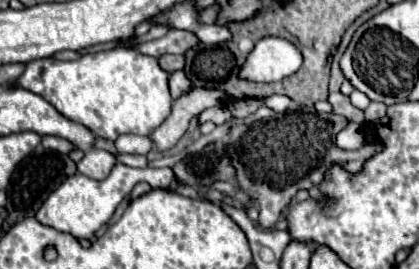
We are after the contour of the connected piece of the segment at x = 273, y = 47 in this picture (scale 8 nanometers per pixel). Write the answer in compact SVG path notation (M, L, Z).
M264 37L248 55L242 67L242 77L260 83L282 81L294 75L300 65L302 53L298 53L298 47L294 43L280 37Z

